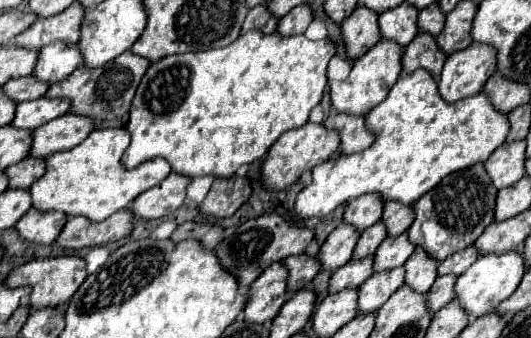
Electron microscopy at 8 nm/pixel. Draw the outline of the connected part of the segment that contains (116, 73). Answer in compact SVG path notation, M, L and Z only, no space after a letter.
M126 51L106 67L98 67L98 69L78 67L70 77L66 77L60 83L54 83L48 89L46 97L70 97L72 99L70 113L88 115L90 119L94 119L96 129L124 127L128 123L130 105L132 105L136 87L138 87L140 79L144 77L148 65L150 65L148 59L144 59L132 51Z

